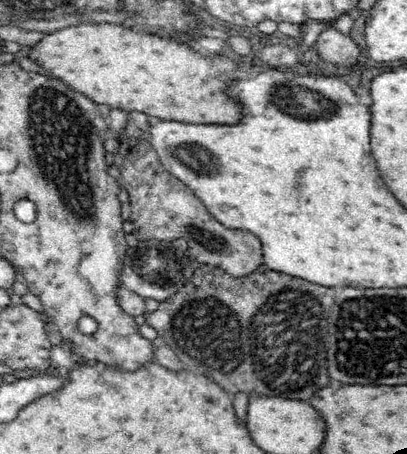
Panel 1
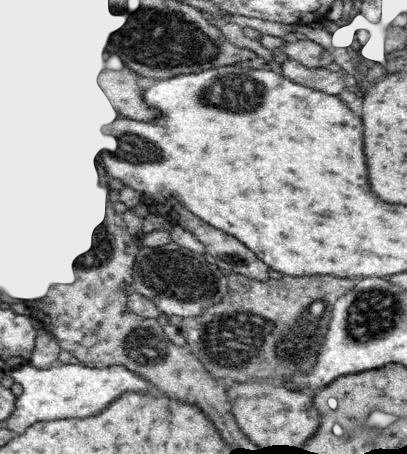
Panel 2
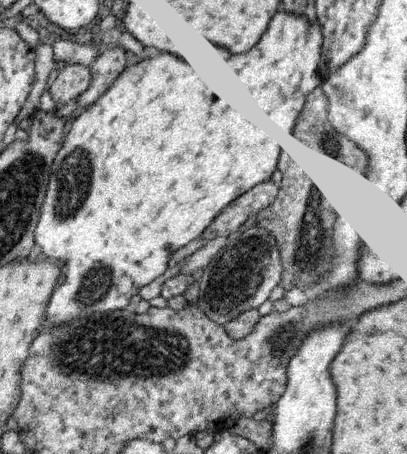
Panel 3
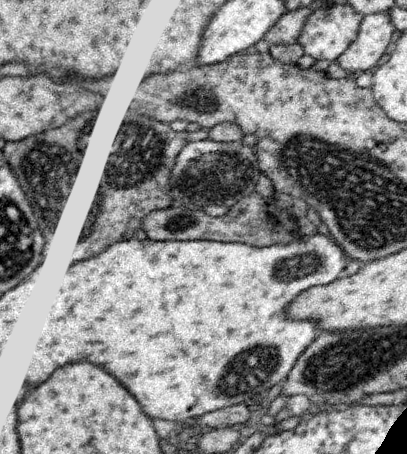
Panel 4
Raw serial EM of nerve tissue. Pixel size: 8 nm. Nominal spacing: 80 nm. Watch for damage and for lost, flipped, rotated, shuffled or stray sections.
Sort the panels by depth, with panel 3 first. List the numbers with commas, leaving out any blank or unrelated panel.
3, 2, 4, 1

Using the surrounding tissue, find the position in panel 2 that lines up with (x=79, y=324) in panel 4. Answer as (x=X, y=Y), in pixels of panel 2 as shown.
(x=368, y=226)

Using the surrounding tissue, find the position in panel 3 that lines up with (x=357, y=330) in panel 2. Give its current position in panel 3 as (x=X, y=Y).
(x=363, y=110)

